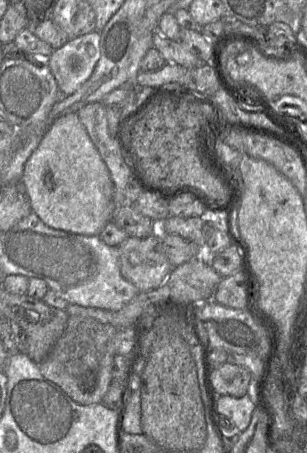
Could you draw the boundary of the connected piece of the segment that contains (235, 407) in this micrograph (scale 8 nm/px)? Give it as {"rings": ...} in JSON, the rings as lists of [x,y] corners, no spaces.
{"rings":[[[254,389],[242,397],[218,395],[216,407],[212,410],[213,422],[219,422],[224,437],[238,436],[250,424],[255,403],[252,397]]]}

